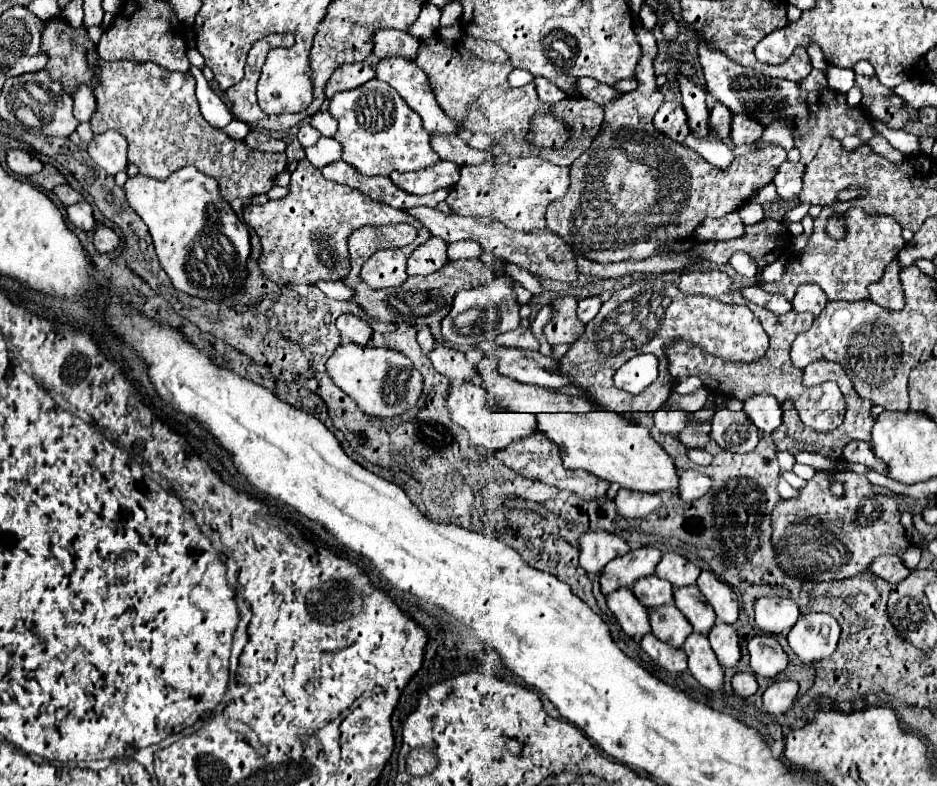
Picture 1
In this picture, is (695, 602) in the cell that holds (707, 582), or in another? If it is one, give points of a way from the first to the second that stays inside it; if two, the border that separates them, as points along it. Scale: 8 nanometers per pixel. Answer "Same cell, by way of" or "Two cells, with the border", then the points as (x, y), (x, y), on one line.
Two cells, with the border (696, 583), (700, 592), (714, 609), (717, 621)

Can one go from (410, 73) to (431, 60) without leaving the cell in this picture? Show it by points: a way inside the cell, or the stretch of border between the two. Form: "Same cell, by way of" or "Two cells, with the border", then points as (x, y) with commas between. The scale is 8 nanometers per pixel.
Two cells, with the border (415, 61), (426, 73), (440, 108), (450, 118), (458, 122), (458, 133)

